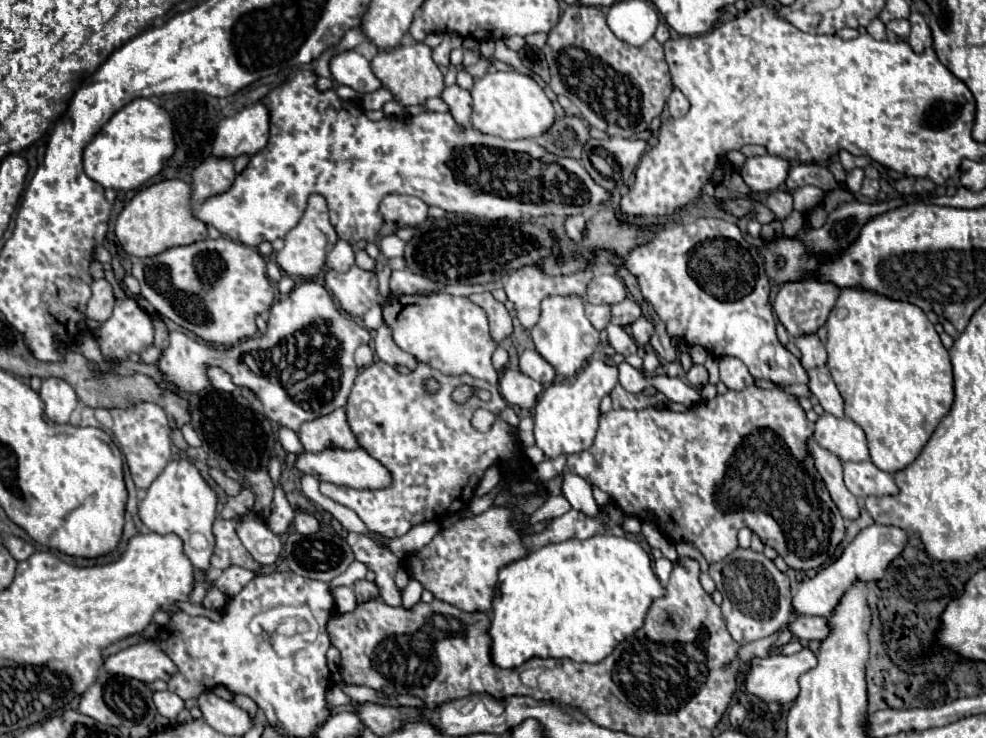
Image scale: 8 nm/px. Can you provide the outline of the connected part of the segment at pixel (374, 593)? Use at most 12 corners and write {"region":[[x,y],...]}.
{"region":[[359,580],[353,584],[357,602],[379,598],[375,582]]}

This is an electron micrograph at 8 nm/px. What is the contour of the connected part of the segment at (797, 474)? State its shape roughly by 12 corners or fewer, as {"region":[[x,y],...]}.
{"region":[[781,388],[601,414],[567,470],[709,564],[845,520]]}

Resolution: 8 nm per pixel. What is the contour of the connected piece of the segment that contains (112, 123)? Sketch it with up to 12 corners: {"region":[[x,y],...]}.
{"region":[[149,98],[113,114],[87,144],[87,176],[135,190],[159,174],[175,140]]}

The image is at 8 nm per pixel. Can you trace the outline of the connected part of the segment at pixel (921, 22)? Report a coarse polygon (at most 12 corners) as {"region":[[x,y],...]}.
{"region":[[912,12],[907,42],[919,54],[933,44],[925,18]]}

